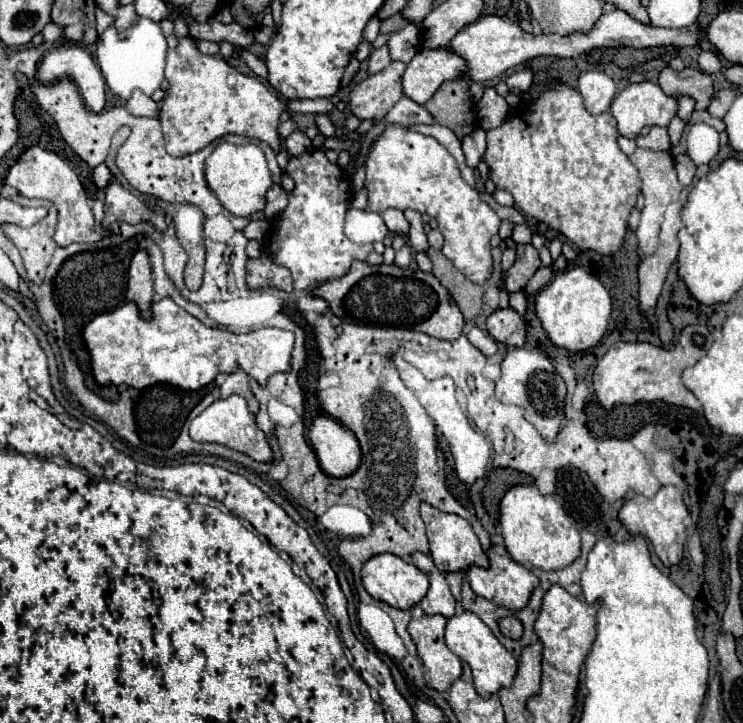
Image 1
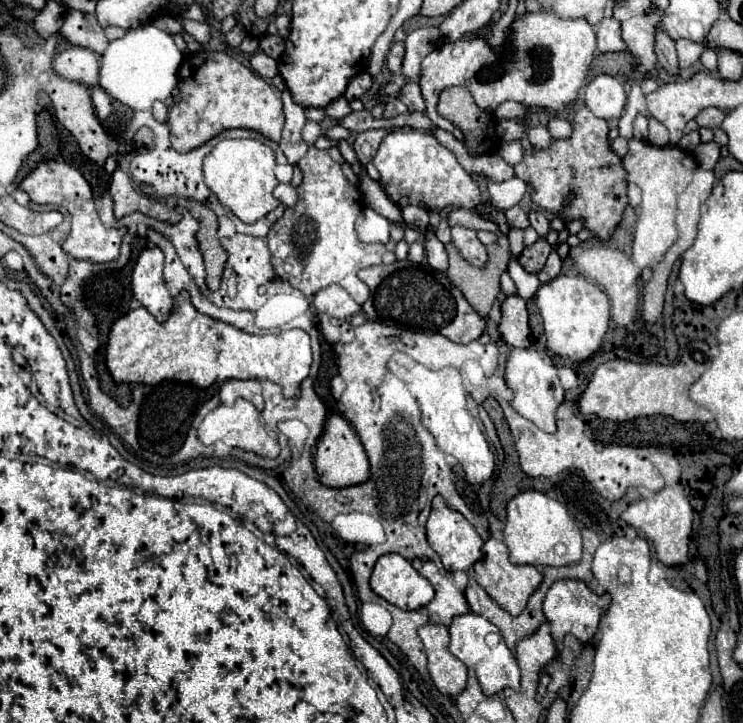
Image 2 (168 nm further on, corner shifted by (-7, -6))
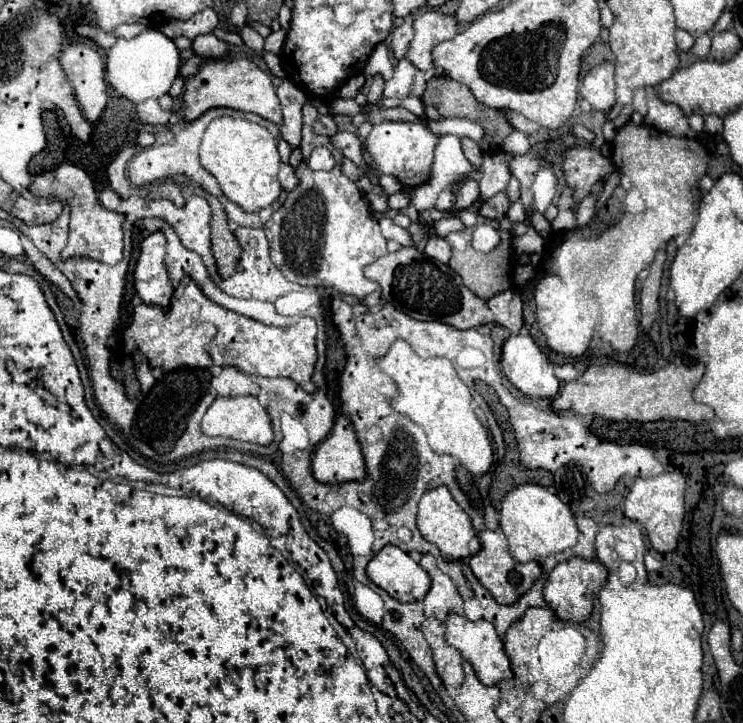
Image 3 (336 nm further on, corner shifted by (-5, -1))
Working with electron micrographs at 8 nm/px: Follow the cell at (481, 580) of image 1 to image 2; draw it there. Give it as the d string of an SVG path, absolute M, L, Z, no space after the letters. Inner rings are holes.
M487 539L485 545L483 545L483 553L485 557L481 561L477 561L473 565L475 569L475 579L477 583L489 593L489 597L501 605L507 613L511 615L519 615L525 605L527 605L527 599L531 597L531 593L539 587L539 583L543 581L543 575L537 567L533 565L513 565L509 561L509 555L507 555L507 545L503 541L497 541L497 539Z

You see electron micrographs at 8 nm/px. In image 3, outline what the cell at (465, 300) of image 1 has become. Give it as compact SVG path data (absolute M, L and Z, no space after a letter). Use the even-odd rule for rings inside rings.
M471 230L465 232L453 232L447 236L447 242L453 248L453 256L449 260L449 266L463 278L463 284L475 294L481 296L481 300L489 300L497 296L499 292L511 288L511 264L509 264L509 244L511 244L511 234L505 230L501 232L501 242L497 248L491 252L477 252L471 246Z

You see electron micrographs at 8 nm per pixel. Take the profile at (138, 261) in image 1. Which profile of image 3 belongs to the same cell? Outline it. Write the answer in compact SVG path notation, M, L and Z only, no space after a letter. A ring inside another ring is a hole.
M155 232L143 240L137 268L134 271L135 290L145 304L155 304L161 308L169 306L173 286L165 270L165 236Z

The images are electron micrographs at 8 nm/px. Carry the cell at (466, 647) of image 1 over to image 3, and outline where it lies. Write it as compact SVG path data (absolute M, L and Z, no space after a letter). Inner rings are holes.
M451 614L447 620L445 620L445 638L447 642L457 648L461 652L461 656L473 666L477 678L485 684L485 686L495 686L499 684L501 680L509 680L513 678L513 670L511 670L511 662L505 654L505 648L503 648L503 642L501 638L497 636L493 624L489 624L487 620L467 620L465 616L459 616L459 614Z

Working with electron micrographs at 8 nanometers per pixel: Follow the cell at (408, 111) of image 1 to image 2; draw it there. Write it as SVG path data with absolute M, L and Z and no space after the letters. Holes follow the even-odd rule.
M407 81L401 87L399 99L409 107L409 111L425 111L425 99L421 95L421 87L417 81Z

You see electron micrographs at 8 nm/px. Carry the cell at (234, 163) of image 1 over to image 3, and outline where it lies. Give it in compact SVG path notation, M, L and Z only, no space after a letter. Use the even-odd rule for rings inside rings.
M227 116L215 118L205 130L199 154L203 168L219 182L221 192L245 212L259 212L279 198L281 186L277 182L277 172L281 160L277 138L273 138L267 128Z

